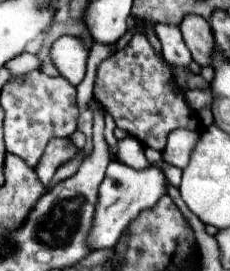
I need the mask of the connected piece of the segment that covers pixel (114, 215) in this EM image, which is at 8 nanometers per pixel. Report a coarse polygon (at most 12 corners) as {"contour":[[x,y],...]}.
{"contour":[[110,161],[88,235],[114,247],[168,193],[160,167]]}

